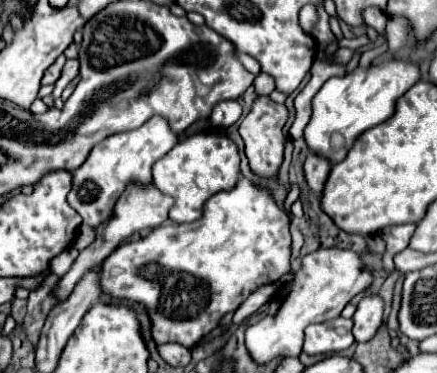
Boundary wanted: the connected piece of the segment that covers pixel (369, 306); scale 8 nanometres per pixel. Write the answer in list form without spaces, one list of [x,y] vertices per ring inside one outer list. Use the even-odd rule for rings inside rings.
[[[379,294],[365,296],[357,304],[357,312],[353,316],[353,336],[355,342],[367,342],[375,336],[379,326],[383,324],[383,300]]]

